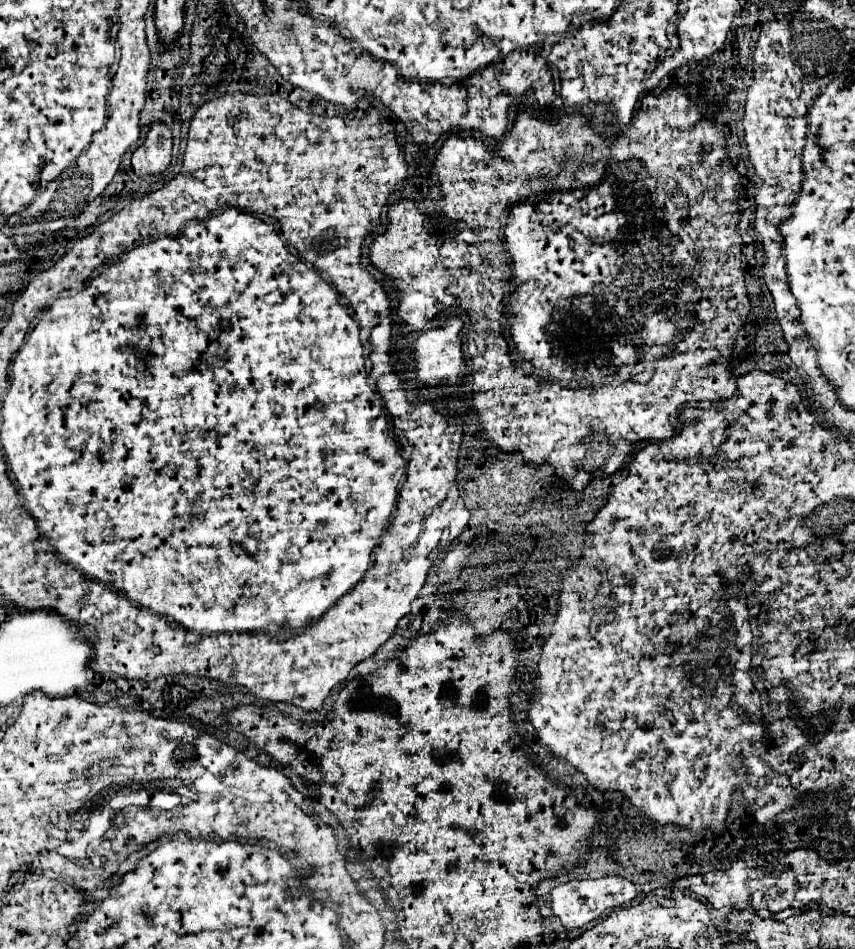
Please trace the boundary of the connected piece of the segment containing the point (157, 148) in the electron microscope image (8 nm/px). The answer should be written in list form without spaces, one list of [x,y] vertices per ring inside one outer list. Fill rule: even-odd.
[[[152,123],[146,141],[132,155],[132,169],[138,177],[158,175],[170,165],[172,133],[164,123]]]

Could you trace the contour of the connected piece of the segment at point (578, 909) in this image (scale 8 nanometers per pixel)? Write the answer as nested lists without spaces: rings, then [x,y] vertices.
[[[606,875],[606,877],[600,877],[600,879],[568,881],[564,885],[554,887],[550,897],[552,897],[552,911],[554,911],[554,915],[562,921],[564,929],[572,931],[572,929],[580,929],[580,927],[588,925],[590,921],[598,919],[604,911],[618,909],[618,907],[630,903],[632,899],[638,897],[638,893],[636,893],[634,885],[630,881],[626,881],[624,877]]]

